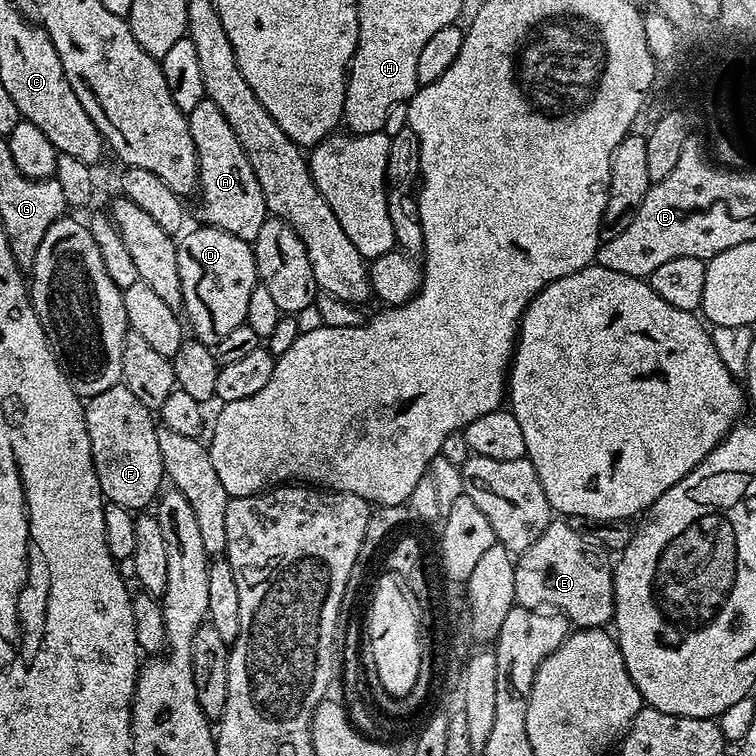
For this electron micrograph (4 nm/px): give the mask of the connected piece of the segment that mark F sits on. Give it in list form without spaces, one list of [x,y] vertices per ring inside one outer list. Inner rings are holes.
[[[121,382],[110,386],[110,390],[102,390],[102,394],[87,397],[84,421],[86,434],[90,434],[98,486],[105,501],[133,510],[147,509],[144,507],[148,503],[149,507],[161,495],[166,484],[162,453],[158,450],[158,424],[153,413]]]

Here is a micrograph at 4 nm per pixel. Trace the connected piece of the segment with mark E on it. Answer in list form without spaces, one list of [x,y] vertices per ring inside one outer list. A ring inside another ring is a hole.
[[[552,522],[529,549],[516,556],[514,594],[516,604],[533,610],[555,610],[568,617],[576,628],[604,628],[613,623],[614,578],[613,565],[603,551],[589,537],[571,528],[568,522]]]

